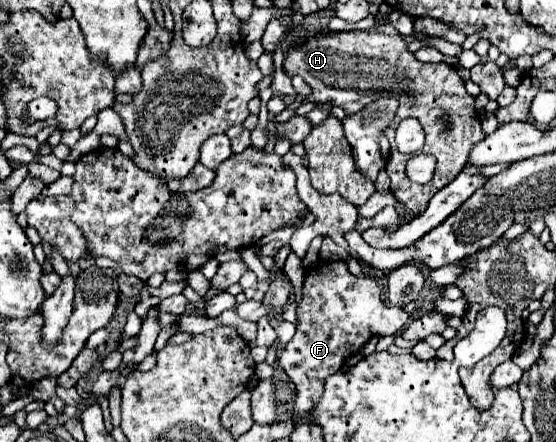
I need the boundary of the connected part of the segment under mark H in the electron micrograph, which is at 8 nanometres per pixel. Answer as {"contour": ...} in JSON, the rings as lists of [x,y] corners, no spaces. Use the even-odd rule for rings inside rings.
{"contour":[[[379,25],[367,31],[341,31],[341,33],[319,33],[307,39],[301,45],[291,45],[287,57],[283,61],[283,71],[293,77],[299,75],[311,87],[309,97],[303,103],[333,103],[341,105],[347,113],[357,113],[359,107],[379,99],[381,95],[393,95],[401,99],[399,111],[393,123],[387,127],[385,135],[389,139],[391,157],[387,161],[387,175],[391,179],[391,193],[405,205],[405,215],[415,211],[425,211],[429,199],[453,181],[461,169],[465,167],[467,155],[471,147],[483,139],[481,119],[475,111],[475,99],[465,91],[463,79],[457,71],[447,63],[423,63],[407,49],[407,41],[403,35],[391,25]],[[447,115],[451,119],[451,131],[445,131],[437,119]],[[415,117],[425,129],[425,147],[423,151],[433,153],[437,159],[435,181],[427,185],[417,185],[407,179],[405,165],[409,161],[407,155],[401,155],[395,147],[395,127],[407,119]]]}

